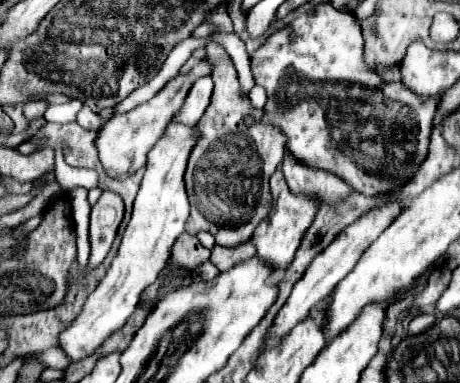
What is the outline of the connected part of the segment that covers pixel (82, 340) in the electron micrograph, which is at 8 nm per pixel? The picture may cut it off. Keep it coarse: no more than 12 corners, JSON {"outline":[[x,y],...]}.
{"outline":[[197,128],[147,154],[119,252],[59,348],[81,360],[135,310],[189,218]]}

